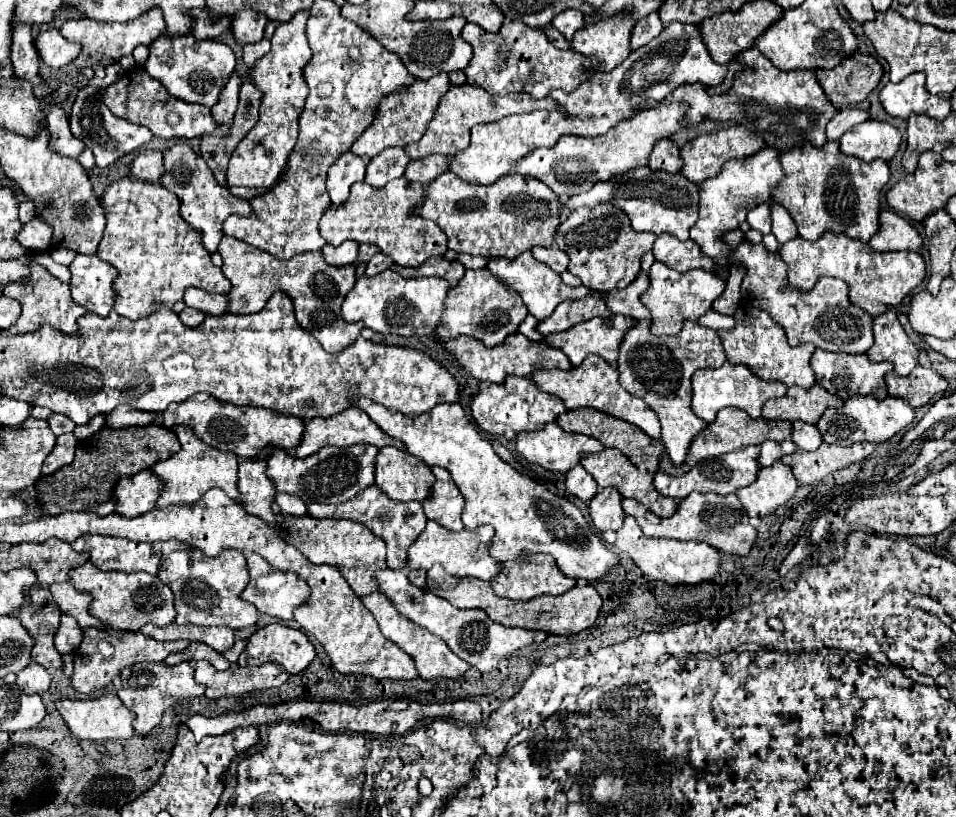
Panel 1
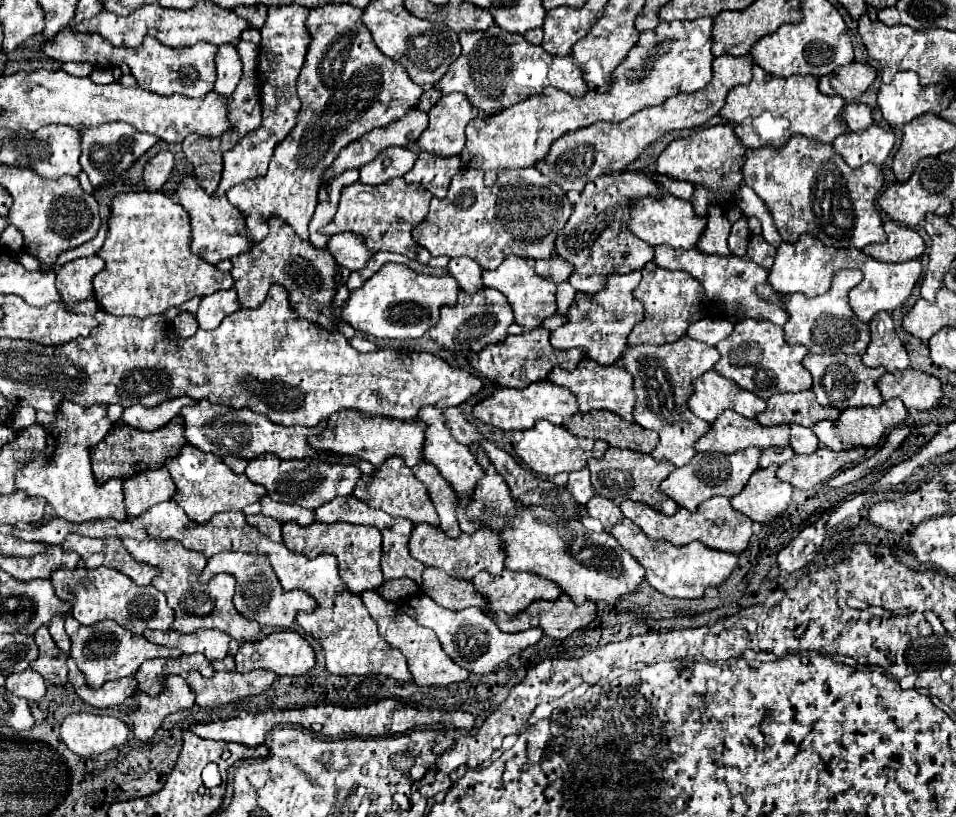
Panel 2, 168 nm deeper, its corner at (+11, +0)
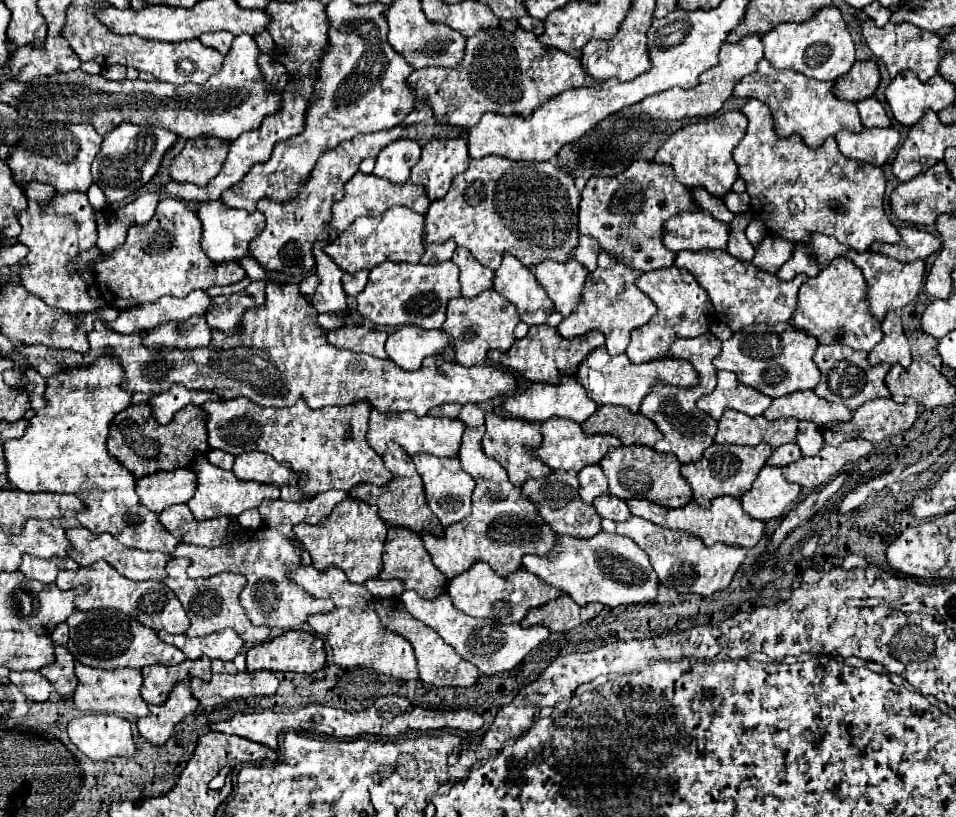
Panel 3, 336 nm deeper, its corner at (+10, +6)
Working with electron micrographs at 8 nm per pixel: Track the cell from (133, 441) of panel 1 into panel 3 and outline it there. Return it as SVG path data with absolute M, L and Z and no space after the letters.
M137 403L129 407L129 423L121 421L117 417L117 421L113 421L111 425L111 433L107 439L107 449L113 457L117 457L121 461L121 465L125 465L135 479L153 475L157 471L169 471L169 469L179 469L179 467L187 467L189 463L195 461L197 455L205 455L211 447L207 443L207 413L203 411L203 407L197 405L187 405L185 409L181 409L175 419L169 425L159 425L153 417L153 409L149 403Z

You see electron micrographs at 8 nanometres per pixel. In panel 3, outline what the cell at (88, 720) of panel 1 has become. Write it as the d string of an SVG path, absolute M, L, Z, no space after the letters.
M83 715L67 725L69 737L91 761L133 757L131 723L119 715Z

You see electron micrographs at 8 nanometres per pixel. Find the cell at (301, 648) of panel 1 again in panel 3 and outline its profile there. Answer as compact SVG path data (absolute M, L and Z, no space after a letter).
M287 631L247 651L247 671L315 673L325 665L323 641L305 631Z

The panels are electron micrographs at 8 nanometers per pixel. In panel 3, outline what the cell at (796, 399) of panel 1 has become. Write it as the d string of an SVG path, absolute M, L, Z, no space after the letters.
M797 391L779 399L773 399L771 407L765 411L769 419L807 419L817 423L819 427L829 421L849 421L853 411L843 405L829 403L827 399L817 397L813 391Z

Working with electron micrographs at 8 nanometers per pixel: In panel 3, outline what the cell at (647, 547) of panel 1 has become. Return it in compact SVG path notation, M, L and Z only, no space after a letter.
M629 517L627 521L617 523L617 533L631 537L649 555L649 561L657 571L661 585L677 589L679 593L697 593L709 597L715 591L725 589L731 583L733 575L737 573L739 565L747 557L747 551L743 547L725 543L715 543L707 547L703 545L703 541L697 541L697 537L689 533L671 531L639 517Z

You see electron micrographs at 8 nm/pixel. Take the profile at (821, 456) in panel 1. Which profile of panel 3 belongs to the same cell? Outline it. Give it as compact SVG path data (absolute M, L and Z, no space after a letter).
M861 438L845 441L839 447L823 445L817 457L803 457L801 461L787 465L785 477L805 489L817 489L827 485L849 463L869 455L872 449L873 445Z

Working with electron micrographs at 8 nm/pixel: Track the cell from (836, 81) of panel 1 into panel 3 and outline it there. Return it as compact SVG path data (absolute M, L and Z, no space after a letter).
M855 61L851 71L835 81L833 93L845 101L861 101L873 97L879 85L879 67L875 61Z

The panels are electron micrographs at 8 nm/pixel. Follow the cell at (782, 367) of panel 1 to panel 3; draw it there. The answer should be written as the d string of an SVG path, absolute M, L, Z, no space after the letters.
M791 323L777 325L751 325L733 333L731 339L723 341L723 349L713 361L717 369L725 369L737 375L745 385L753 385L757 391L769 397L783 397L801 389L815 389L819 383L821 371L813 363L813 355L819 347L819 341L807 335L801 329L795 329Z

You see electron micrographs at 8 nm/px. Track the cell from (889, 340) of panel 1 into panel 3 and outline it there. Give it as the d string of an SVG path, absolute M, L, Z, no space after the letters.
M889 313L883 321L883 341L877 345L877 349L869 351L869 365L877 363L901 363L903 367L911 365L911 351L909 351L909 341L903 333L901 327L901 317L897 313Z

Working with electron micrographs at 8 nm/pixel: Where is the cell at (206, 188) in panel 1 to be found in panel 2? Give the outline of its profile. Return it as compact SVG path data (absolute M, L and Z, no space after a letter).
M192 171L182 173L182 179L178 187L174 189L174 199L182 203L182 207L190 215L190 227L192 227L192 239L190 239L190 249L194 255L202 257L208 263L218 263L224 259L232 259L234 255L240 255L252 247L252 241L242 237L240 233L244 231L244 215L226 199L226 195L216 197L208 195L196 181L196 175Z

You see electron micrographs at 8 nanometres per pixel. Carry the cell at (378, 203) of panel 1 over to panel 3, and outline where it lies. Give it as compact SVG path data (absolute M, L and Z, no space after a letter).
M359 171L355 177L351 177L347 181L345 197L333 205L333 219L331 219L329 225L337 233L343 233L349 227L349 223L353 223L359 215L367 215L367 217L383 215L393 205L403 205L403 207L409 207L409 209L413 209L417 213L427 213L429 199L425 195L425 189L421 189L421 185L413 185L413 183L393 185L391 181L385 181L385 179L375 177L375 175L365 175L365 173Z

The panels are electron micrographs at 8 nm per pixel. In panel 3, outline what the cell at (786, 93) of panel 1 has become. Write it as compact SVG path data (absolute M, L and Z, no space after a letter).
M761 59L759 69L753 75L747 75L735 85L737 97L755 97L759 101L765 101L773 113L775 129L781 137L789 137L797 133L807 147L819 149L827 137L839 133L841 129L861 133L863 123L859 119L857 105L851 101L841 101L833 95L833 81L817 81L809 79L801 73L793 73L789 69L775 69L769 61Z

